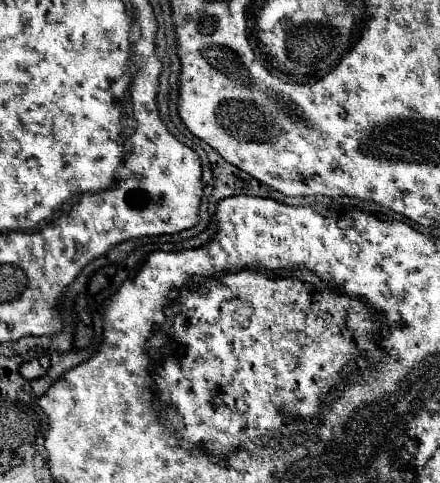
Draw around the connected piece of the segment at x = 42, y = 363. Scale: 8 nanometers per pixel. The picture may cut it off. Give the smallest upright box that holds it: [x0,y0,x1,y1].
[19,353,49,379]

